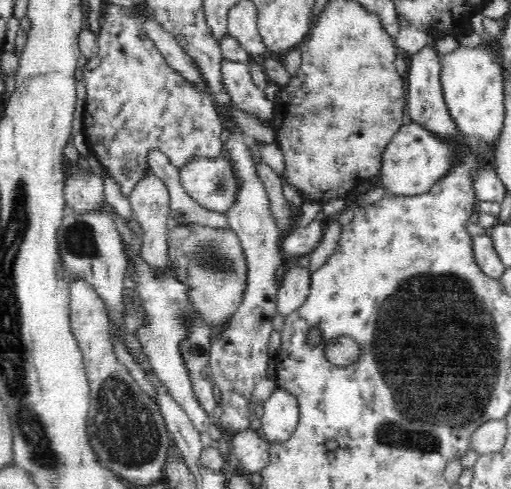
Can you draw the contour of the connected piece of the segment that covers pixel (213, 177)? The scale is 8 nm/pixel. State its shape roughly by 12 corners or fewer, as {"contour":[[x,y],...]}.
{"contour":[[191,156],[178,167],[185,195],[226,215],[242,188],[233,160]]}

